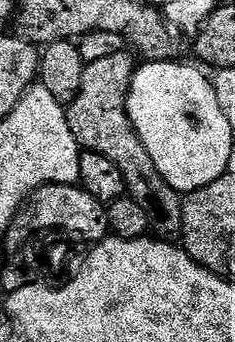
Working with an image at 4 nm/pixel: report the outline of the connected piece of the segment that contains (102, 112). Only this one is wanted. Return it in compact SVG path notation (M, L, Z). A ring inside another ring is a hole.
M123 52L86 65L83 87L79 87L79 95L75 95L75 99L67 105L71 135L75 135L82 150L107 155L107 159L111 159L111 163L115 163L115 167L123 171L128 196L136 199L143 211L147 211L150 230L160 240L172 242L181 236L183 197L175 187L165 182L163 175L159 175L155 159L147 155L147 147L143 147L125 109L129 98L129 84L133 82L135 72L135 64L133 65L129 56L128 52Z

